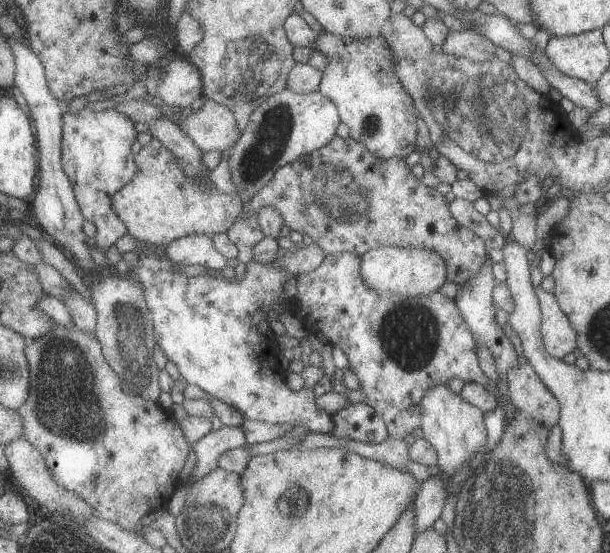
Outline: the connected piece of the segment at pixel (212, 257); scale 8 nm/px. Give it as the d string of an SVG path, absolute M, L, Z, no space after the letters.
M192 234L178 238L167 247L167 255L182 267L183 265L204 265L206 268L214 269L217 274L229 274L239 263L238 259L228 259L218 251L212 234Z

